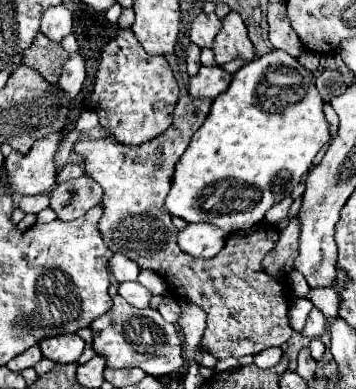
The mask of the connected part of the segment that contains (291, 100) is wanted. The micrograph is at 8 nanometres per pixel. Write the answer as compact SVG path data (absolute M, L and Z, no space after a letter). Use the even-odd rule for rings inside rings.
M272 50L272 52L268 52L268 54L260 56L260 58L256 58L256 60L248 62L248 64L244 64L244 66L234 74L234 78L232 78L228 90L222 92L222 94L214 100L206 122L202 124L202 128L196 130L196 134L192 136L190 146L186 148L184 156L182 156L180 162L176 164L176 172L174 172L174 178L172 178L172 188L170 188L170 194L168 194L168 198L166 198L166 208L168 208L168 212L170 212L172 216L180 216L180 218L184 218L186 222L210 222L210 224L214 224L214 226L218 226L218 228L222 228L222 230L226 230L226 232L248 230L248 228L260 224L260 222L264 220L264 214L266 214L278 200L282 200L284 196L290 194L290 184L292 184L292 188L294 188L294 186L302 180L302 176L308 174L308 170L312 168L314 156L316 156L318 150L328 142L328 138L330 138L330 130L328 130L328 122L326 122L326 116L324 116L324 102L322 102L322 98L320 98L320 94L318 94L318 90L316 90L312 72L306 70L296 58L288 56L286 52ZM280 84L288 84L288 88L280 88L280 94L278 94L278 100L280 100L280 96L286 94L284 106L278 106L278 104L274 102L274 92L278 92L278 90L274 90L274 88L264 88L264 86L280 86Z

